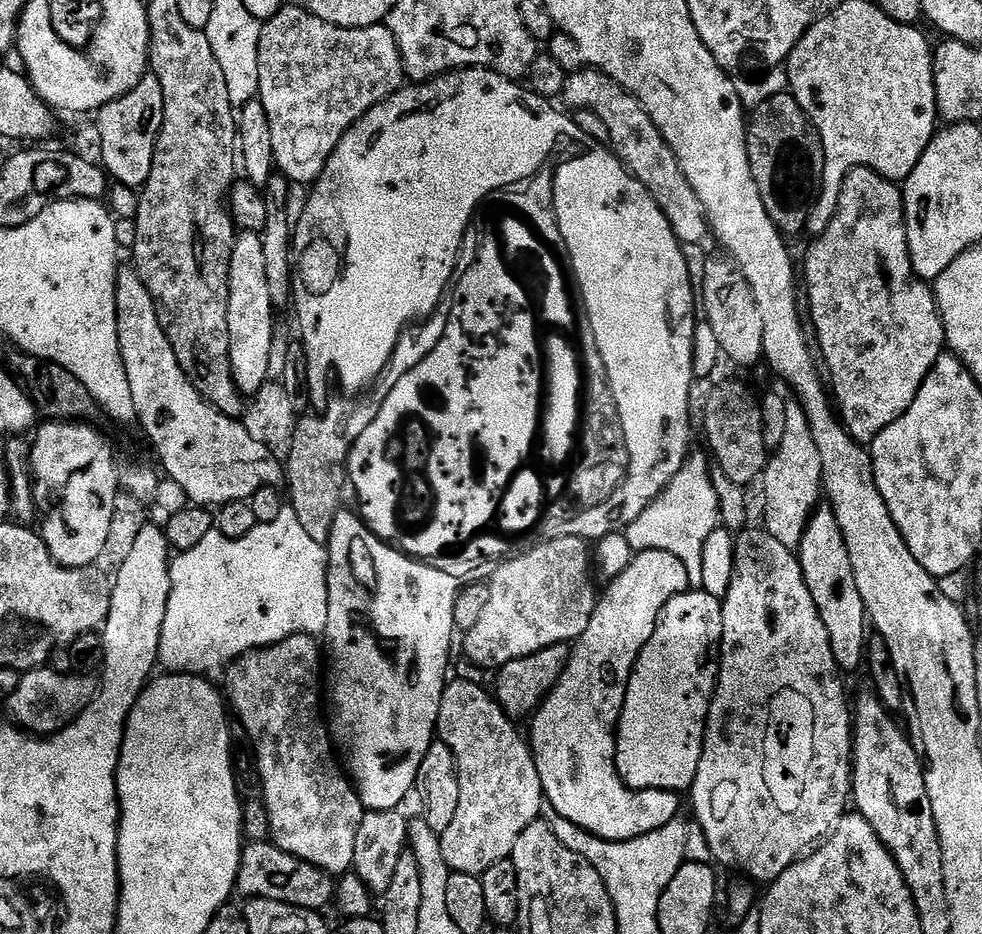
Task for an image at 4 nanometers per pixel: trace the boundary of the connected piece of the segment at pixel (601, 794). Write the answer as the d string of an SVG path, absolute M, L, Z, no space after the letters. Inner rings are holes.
M646 550L645 552L635 553L632 557L632 564L626 566L626 570L622 570L622 574L615 576L607 587L608 589L605 592L603 589L602 595L596 601L596 609L590 618L590 626L586 626L584 633L571 645L572 657L564 665L564 673L561 674L560 681L552 687L551 694L544 699L543 704L536 709L534 715L531 717L532 736L530 735L530 747L532 756L536 759L536 765L538 766L538 778L542 778L545 801L550 806L552 804L553 808L558 812L556 814L561 819L569 820L570 823L577 824L579 828L603 840L629 840L630 838L638 838L642 834L650 834L654 830L666 826L681 815L681 793L671 792L665 788L634 789L625 784L624 779L620 777L619 770L616 768L616 730L620 727L620 715L626 702L628 683L632 677L632 672L636 669L636 663L646 646L646 642L650 642L650 638L654 634L656 623L666 606L666 602L670 602L670 598L674 598L678 594L689 591L690 585L688 583L688 575L686 574L686 566L682 566L682 562L678 562L678 558L674 558L674 554L666 554L666 550Z

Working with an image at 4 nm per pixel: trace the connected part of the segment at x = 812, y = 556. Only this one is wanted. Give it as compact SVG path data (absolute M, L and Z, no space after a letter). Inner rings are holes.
M817 507L812 513L812 521L806 526L798 555L806 586L810 586L810 594L814 598L814 606L818 606L822 622L826 622L826 634L830 634L834 658L840 669L848 673L859 664L861 667L866 660L866 613L862 594L858 594L858 582L854 578L854 566L850 564L843 528L839 525L836 512L831 507L824 507Z

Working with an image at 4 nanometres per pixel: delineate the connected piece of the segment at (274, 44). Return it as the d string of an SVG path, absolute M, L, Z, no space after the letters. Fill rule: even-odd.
M293 6L281 8L278 14L274 14L274 18L270 18L263 25L260 49L258 50L258 86L260 88L258 98L262 102L262 106L265 107L266 117L269 118L270 122L275 167L287 176L293 184L305 184L307 186L315 184L322 174L325 162L330 158L330 154L334 154L338 142L342 142L344 135L374 106L382 103L387 96L399 92L405 80L404 63L400 57L398 42L394 38L394 34L388 29L387 23L371 24L365 28L343 28L342 26L332 25L328 21L323 21L322 18L316 17L304 8Z

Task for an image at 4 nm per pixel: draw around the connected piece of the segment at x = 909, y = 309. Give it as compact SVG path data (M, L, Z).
M852 168L849 170L842 182L840 201L830 226L826 226L823 234L815 237L811 242L813 243L812 249L809 250L808 257L804 260L802 278L803 281L805 278L808 282L808 302L812 310L812 322L816 326L816 334L820 342L818 350L819 353L821 350L828 362L828 370L832 374L830 386L834 391L834 398L838 403L838 415L844 427L848 429L849 434L858 443L868 446L871 445L874 438L878 438L878 434L882 430L886 430L886 426L890 426L898 418L902 418L902 414L906 414L906 410L910 410L922 382L930 374L934 362L938 362L938 358L945 351L944 323L940 317L940 308L936 304L936 293L930 287L929 281L921 280L910 262L910 246L908 245L906 218L904 217L904 193L901 185L888 180L882 174L878 174L873 168Z

